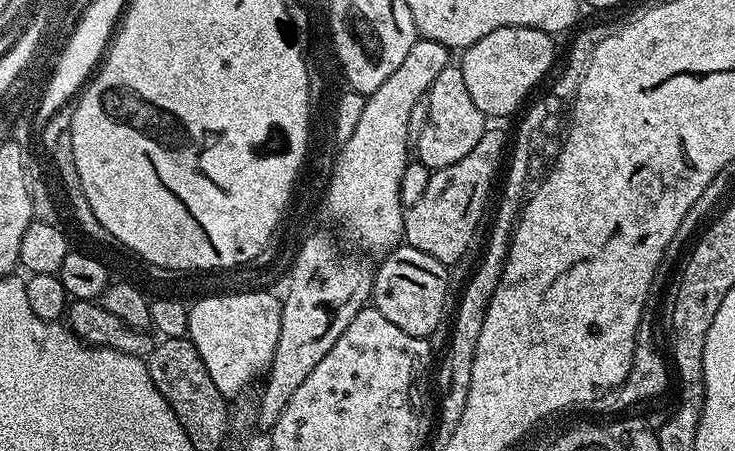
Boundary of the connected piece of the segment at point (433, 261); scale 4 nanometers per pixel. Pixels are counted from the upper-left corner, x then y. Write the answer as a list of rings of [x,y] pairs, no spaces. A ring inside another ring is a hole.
[[[397,246],[383,257],[384,260],[374,268],[372,278],[371,303],[394,326],[406,330],[406,334],[414,334],[428,338],[439,323],[445,322],[444,307],[448,304],[448,286],[450,286],[449,269],[438,258],[430,258],[430,254],[422,254],[422,250],[414,250],[407,246]]]

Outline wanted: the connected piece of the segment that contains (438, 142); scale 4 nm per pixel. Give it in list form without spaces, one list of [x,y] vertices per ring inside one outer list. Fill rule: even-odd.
[[[450,66],[434,78],[428,88],[430,111],[426,118],[426,126],[422,126],[422,134],[414,141],[414,152],[418,160],[428,169],[445,168],[458,158],[466,158],[474,146],[478,146],[478,138],[486,130],[486,118],[478,106],[474,106],[474,98],[470,98],[470,90],[466,90],[466,78],[462,78],[462,70],[458,66]]]

